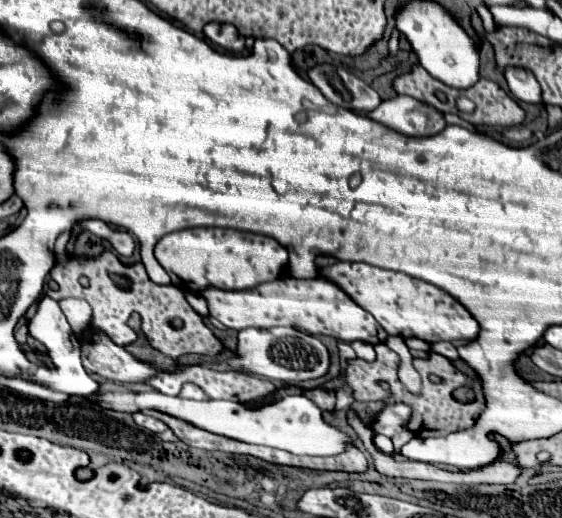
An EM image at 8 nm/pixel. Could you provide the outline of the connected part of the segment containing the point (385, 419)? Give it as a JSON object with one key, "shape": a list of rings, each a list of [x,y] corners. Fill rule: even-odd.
{"shape":[[[389,404],[383,406],[381,412],[377,412],[371,430],[375,434],[383,434],[391,438],[395,432],[407,428],[409,418],[411,418],[411,408],[407,404]]]}

